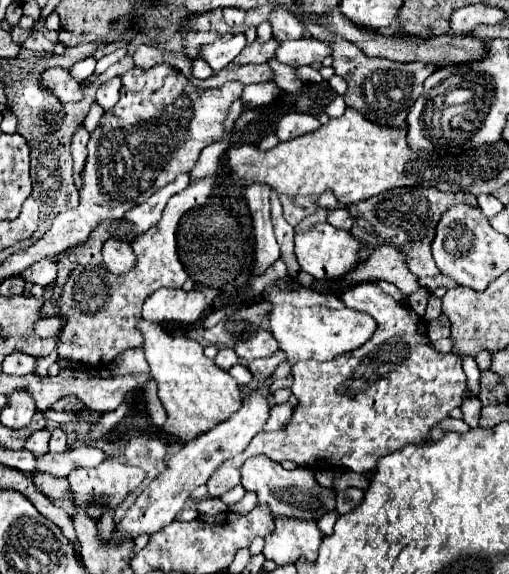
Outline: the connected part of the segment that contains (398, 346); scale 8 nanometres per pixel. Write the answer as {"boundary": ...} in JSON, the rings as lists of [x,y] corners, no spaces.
{"boundary":[[[368,282],[368,284],[358,284],[358,286],[350,288],[350,290],[346,290],[346,292],[342,294],[342,302],[344,302],[348,308],[356,308],[356,310],[360,310],[360,312],[368,312],[368,314],[378,322],[378,328],[376,328],[374,336],[372,336],[364,346],[360,346],[358,350],[348,352],[348,354],[340,354],[340,358],[334,358],[334,360],[330,360],[330,362],[316,362],[316,360],[302,360],[302,362],[298,362],[298,364],[294,366],[294,370],[292,370],[292,376],[294,376],[292,394],[298,398],[298,404],[296,404],[296,408],[294,408],[294,412],[292,412],[290,422],[288,422],[282,430],[256,434],[256,436],[250,440],[250,444],[246,446],[246,450],[244,450],[242,454],[238,454],[238,456],[234,456],[234,458],[226,460],[226,462],[212,474],[212,478],[206,482],[206,486],[208,486],[208,496],[220,498],[224,492],[228,492],[228,490],[234,488],[236,484],[240,484],[240,468],[242,468],[242,464],[244,464],[248,458],[258,456],[258,454],[264,454],[264,456],[268,456],[268,458],[274,460],[274,462],[292,460],[292,462],[296,462],[298,466],[310,466],[310,468],[334,468],[334,466],[344,466],[344,468],[348,468],[348,470],[354,470],[354,472],[360,472],[360,474],[368,474],[368,472],[372,472],[372,470],[376,468],[378,458],[382,458],[384,454],[390,454],[390,452],[394,452],[394,450],[400,450],[400,448],[404,448],[406,444],[426,444],[428,438],[430,438],[432,426],[436,426],[440,420],[448,418],[452,408],[462,406],[464,396],[466,396],[466,374],[464,374],[464,370],[462,370],[462,358],[456,356],[456,354],[442,354],[442,352],[434,350],[432,346],[428,346],[428,336],[418,334],[420,318],[416,318],[416,314],[412,314],[412,310],[410,310],[408,306],[400,306],[392,296],[388,296],[386,292],[382,292],[380,286],[378,286],[378,284],[372,284],[372,282]]]}

